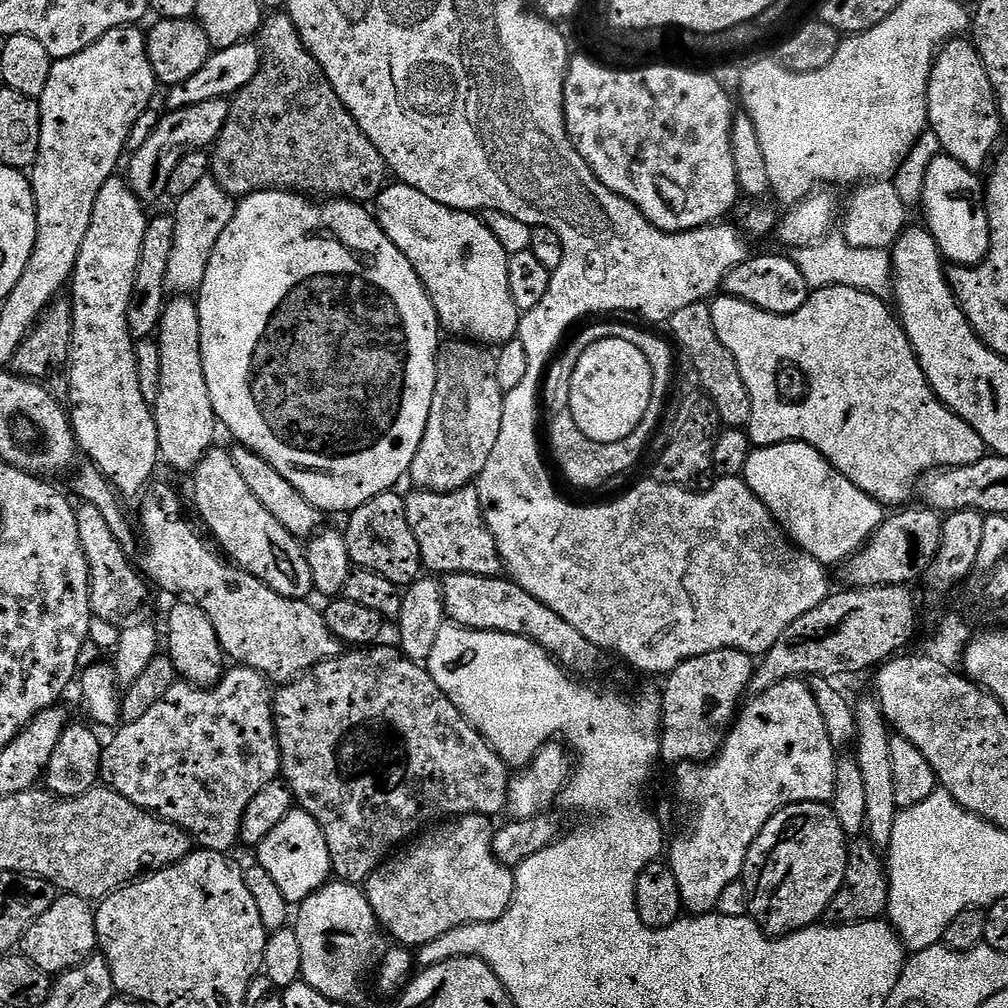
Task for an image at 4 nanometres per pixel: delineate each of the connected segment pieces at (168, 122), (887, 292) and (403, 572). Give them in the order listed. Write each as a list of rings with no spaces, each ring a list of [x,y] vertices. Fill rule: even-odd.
[[[227,99],[198,102],[198,106],[171,109],[167,114],[161,115],[156,124],[154,134],[146,138],[142,150],[131,153],[126,179],[130,191],[133,192],[145,205],[151,206],[159,196],[166,193],[166,182],[170,182],[170,174],[178,158],[188,152],[199,152],[215,145],[220,136],[222,126],[228,117]]]
[[[836,232],[829,237],[828,242],[793,249],[790,255],[811,291],[842,285],[870,293],[882,301],[887,301],[893,295],[891,253],[885,249],[856,248],[848,243],[845,235]]]
[[[399,491],[384,492],[366,502],[347,517],[348,528],[343,529],[350,558],[357,569],[377,572],[398,586],[407,586],[421,575],[422,561],[414,530],[406,518],[404,496]]]

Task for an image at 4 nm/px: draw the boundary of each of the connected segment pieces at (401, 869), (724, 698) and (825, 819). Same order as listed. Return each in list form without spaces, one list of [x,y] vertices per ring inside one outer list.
[[[462,816],[449,819],[447,822],[437,823],[427,830],[421,831],[407,846],[401,847],[399,851],[388,857],[366,881],[366,895],[370,906],[374,910],[377,921],[385,933],[393,936],[395,943],[400,946],[419,946],[426,942],[434,942],[434,938],[442,938],[446,930],[454,930],[458,926],[467,924],[489,924],[495,920],[500,920],[502,914],[512,905],[514,890],[516,889],[516,874],[513,869],[507,868],[502,862],[496,860],[492,853],[492,834],[494,824],[487,816]]]
[[[723,648],[714,650],[710,654],[702,654],[684,660],[673,672],[667,673],[665,680],[668,681],[664,684],[664,697],[659,697],[658,700],[660,706],[660,760],[668,764],[676,764],[679,760],[711,761],[720,751],[722,743],[720,728],[727,729],[733,723],[742,704],[740,699],[743,698],[744,691],[746,693],[749,691],[753,671],[753,657],[733,648]]]
[[[823,803],[792,804],[772,815],[746,854],[742,877],[748,895],[748,915],[764,931],[764,935],[779,938],[801,932],[804,928],[813,927],[819,921],[816,919],[827,913],[834,894],[838,894],[844,881],[848,846],[842,826],[838,826],[838,818],[831,807]]]

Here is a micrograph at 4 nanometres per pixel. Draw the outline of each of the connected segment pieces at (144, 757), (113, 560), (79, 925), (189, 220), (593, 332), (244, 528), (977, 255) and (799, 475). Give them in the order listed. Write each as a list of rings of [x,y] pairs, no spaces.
[[[243,666],[229,667],[221,676],[220,682],[212,688],[196,688],[187,682],[177,682],[173,688],[166,690],[166,694],[158,702],[158,706],[153,706],[146,713],[146,718],[138,718],[138,722],[133,724],[124,724],[115,733],[117,736],[113,740],[109,744],[107,741],[103,745],[100,757],[100,775],[103,783],[107,787],[113,788],[118,794],[122,794],[122,798],[134,802],[134,806],[144,808],[153,816],[159,816],[161,820],[168,820],[183,828],[201,849],[209,852],[231,853],[231,848],[237,847],[242,826],[242,814],[246,812],[246,806],[250,806],[250,798],[254,798],[254,794],[258,794],[258,790],[262,790],[262,786],[270,786],[270,782],[274,782],[281,775],[276,721],[272,719],[273,699],[274,688],[268,677],[262,672],[255,672],[254,669]]]
[[[81,503],[76,508],[76,521],[78,538],[82,542],[82,550],[88,563],[88,585],[93,617],[99,623],[101,620],[104,624],[127,625],[131,621],[128,620],[131,616],[136,616],[143,610],[144,603],[148,600],[149,585],[138,571],[137,565],[133,561],[133,565],[128,561],[131,560],[129,553],[124,551],[118,538],[114,538],[114,530],[110,530],[106,518],[102,518],[102,510],[98,510],[98,506]]]
[[[57,895],[54,906],[28,925],[22,937],[22,955],[43,972],[59,974],[76,968],[97,951],[96,914],[93,905],[80,896]]]
[[[209,175],[202,178],[202,182],[198,182],[198,186],[190,190],[190,194],[179,197],[175,204],[174,246],[170,250],[170,262],[166,266],[164,287],[172,294],[192,294],[202,286],[210,254],[214,254],[214,246],[218,246],[222,230],[230,226],[230,218],[234,218],[236,213],[237,201]]]
[[[592,322],[587,327],[588,336],[603,336],[605,340],[622,338],[622,342],[630,342],[630,346],[638,346],[638,350],[642,350],[642,354],[646,354],[646,362],[650,362],[652,371],[650,406],[646,410],[642,422],[638,422],[638,426],[625,440],[619,440],[613,444],[599,444],[586,438],[586,434],[582,434],[582,430],[578,430],[574,418],[567,411],[551,417],[552,425],[548,428],[548,444],[552,447],[552,456],[556,459],[561,474],[576,488],[600,488],[607,480],[612,480],[615,476],[630,471],[639,462],[640,455],[643,454],[644,447],[648,444],[648,439],[655,434],[656,427],[660,424],[660,407],[663,406],[664,399],[668,396],[668,383],[672,380],[673,345],[667,339],[664,341],[662,337],[655,336],[652,332],[643,332],[642,329],[635,328],[632,324],[617,324],[616,322],[595,324]]]
[[[219,446],[209,448],[208,453],[196,463],[190,479],[192,479],[192,496],[196,499],[196,508],[200,511],[205,526],[212,531],[213,538],[225,548],[223,551],[231,557],[237,568],[244,569],[254,578],[258,578],[270,590],[291,600],[308,600],[313,595],[312,575],[301,541],[297,537],[291,536],[276,521],[274,514],[270,514],[270,510],[266,510],[266,506],[262,506],[258,502],[258,498],[254,498],[254,494],[250,494],[250,486],[246,486],[242,474],[238,474],[238,466],[234,466],[234,458],[227,447],[225,449],[219,448]]]
[[[943,154],[934,158],[934,162],[930,162],[930,170],[926,170],[926,180],[922,182],[922,196],[920,198],[919,207],[924,208],[924,220],[928,232],[934,238],[934,242],[940,248],[940,254],[944,257],[945,261],[952,266],[975,266],[984,261],[988,257],[988,251],[990,250],[990,222],[988,221],[988,210],[986,207],[985,197],[982,195],[982,184],[978,181],[977,173],[970,171],[966,166],[962,166],[962,162],[954,162],[954,158],[945,156]]]
[[[797,440],[765,448],[753,447],[742,479],[787,532],[788,539],[825,566],[843,565],[863,548],[886,519],[885,505],[858,490],[814,446]]]

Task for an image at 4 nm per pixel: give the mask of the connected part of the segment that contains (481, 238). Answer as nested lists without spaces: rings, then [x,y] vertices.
[[[399,182],[389,183],[381,190],[374,201],[374,215],[386,238],[394,242],[394,246],[408,259],[410,266],[424,283],[424,289],[428,291],[436,317],[440,319],[441,329],[445,333],[453,332],[453,337],[481,346],[499,346],[517,339],[522,314],[514,306],[514,298],[510,294],[510,253],[502,246],[502,242],[498,242],[498,238],[494,238],[494,234],[490,234],[479,215],[442,206],[426,198],[426,194],[414,190],[409,184]]]

